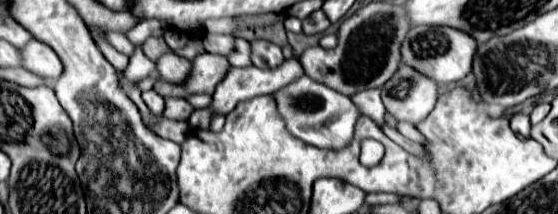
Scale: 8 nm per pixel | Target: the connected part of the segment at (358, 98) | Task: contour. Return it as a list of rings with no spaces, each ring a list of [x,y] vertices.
[[[367,90],[367,92],[359,92],[355,96],[351,96],[351,100],[359,106],[361,114],[367,114],[369,118],[373,118],[379,126],[383,126],[385,123],[385,106],[381,102],[381,96],[379,96],[379,90]]]

